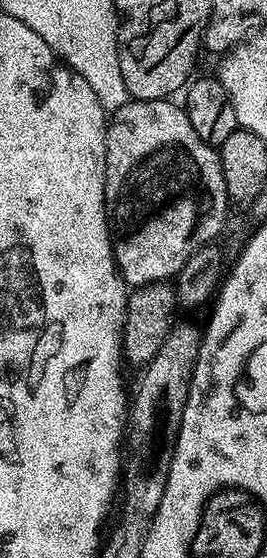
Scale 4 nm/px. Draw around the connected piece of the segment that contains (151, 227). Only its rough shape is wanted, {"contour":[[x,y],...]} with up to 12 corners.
{"contour":[[175,100],[107,123],[128,287],[174,279],[227,222],[216,147]]}

